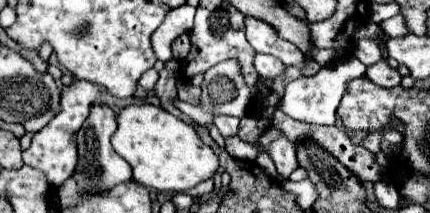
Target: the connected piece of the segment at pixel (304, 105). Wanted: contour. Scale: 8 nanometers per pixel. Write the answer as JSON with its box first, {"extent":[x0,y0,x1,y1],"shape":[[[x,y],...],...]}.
{"extent":[279,56,365,126],"shape":[[[347,56],[347,58],[337,60],[337,62],[331,62],[329,66],[323,66],[311,78],[297,78],[297,80],[289,82],[287,88],[285,88],[285,94],[283,94],[281,102],[279,102],[279,108],[287,116],[291,116],[295,120],[309,122],[309,124],[331,126],[338,119],[337,108],[341,98],[343,98],[343,94],[345,94],[347,82],[353,80],[353,78],[359,78],[363,74],[365,74],[365,64],[361,64],[355,56]]]}

